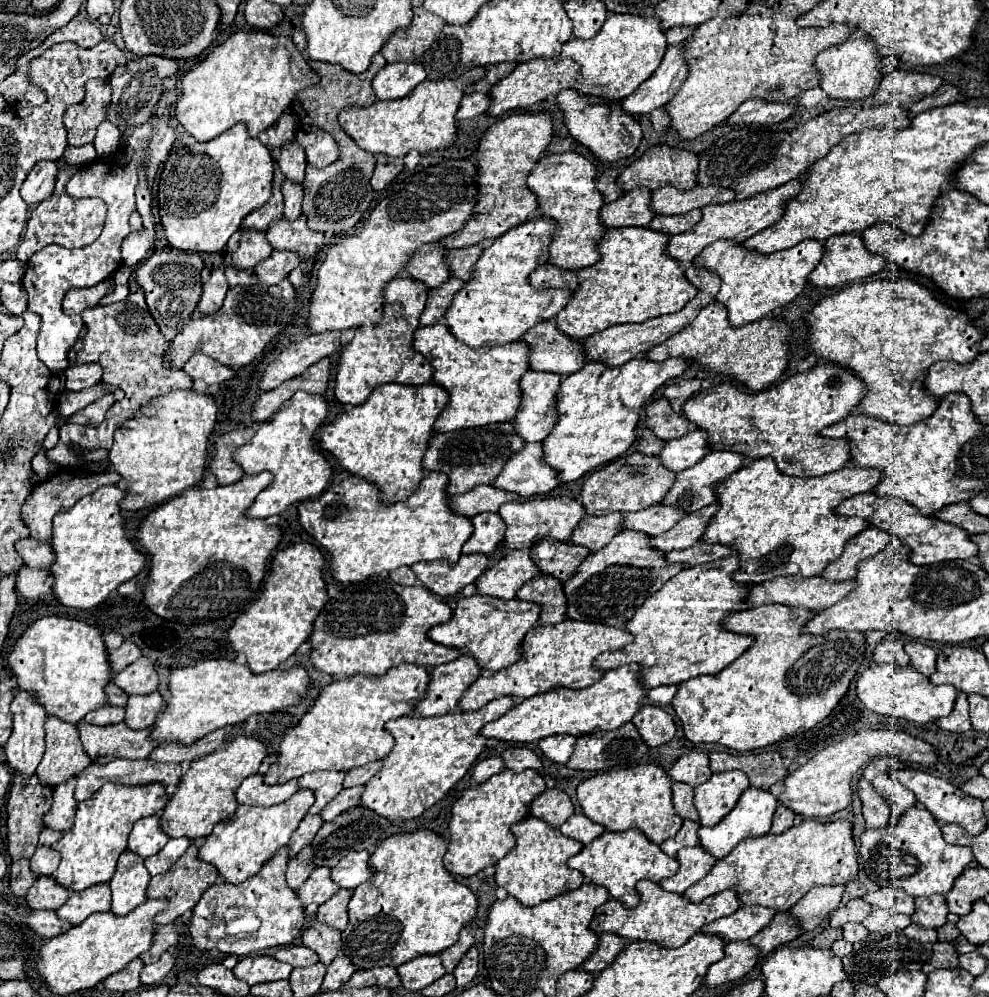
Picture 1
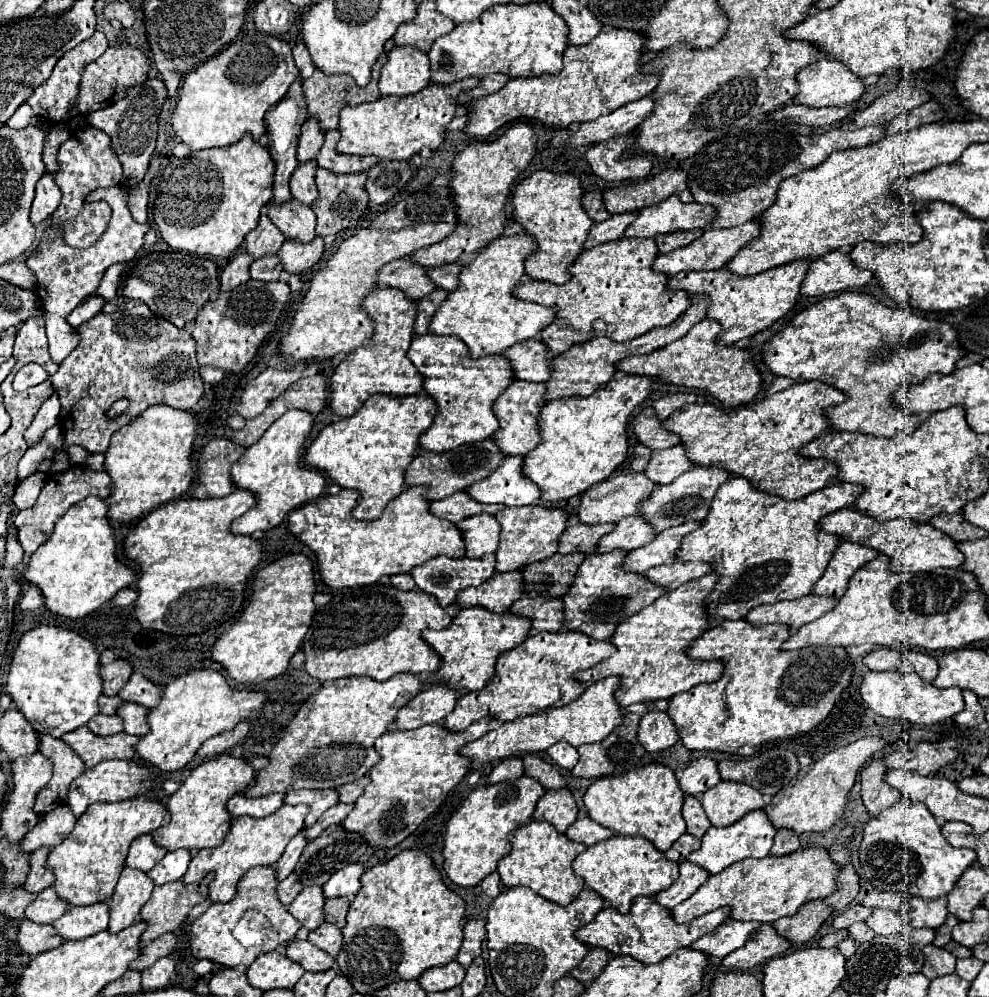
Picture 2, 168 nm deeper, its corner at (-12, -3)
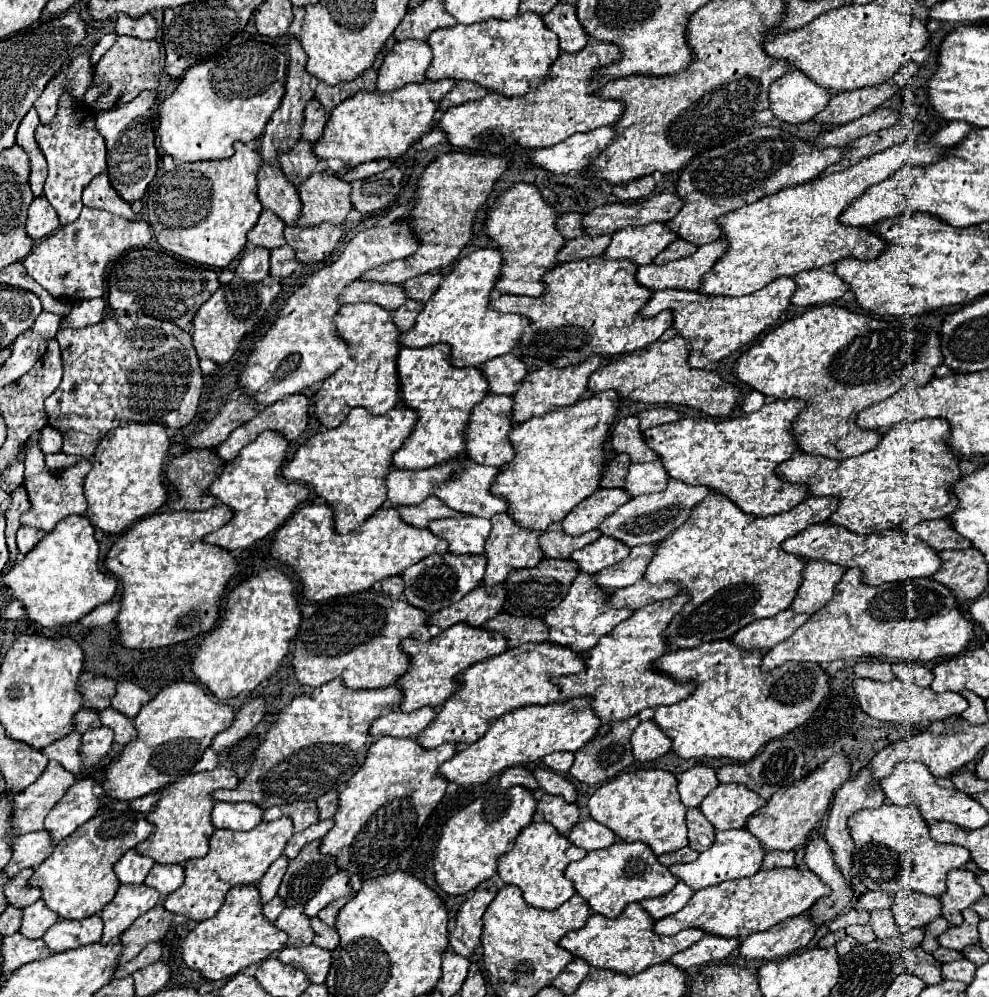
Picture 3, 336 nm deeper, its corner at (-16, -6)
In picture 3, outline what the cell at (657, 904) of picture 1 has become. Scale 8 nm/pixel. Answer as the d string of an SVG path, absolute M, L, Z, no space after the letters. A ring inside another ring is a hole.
M630 903L624 909L624 915L620 915L618 919L610 919L604 917L600 913L594 913L586 925L578 931L566 933L560 941L560 945L568 951L572 951L574 957L582 957L586 959L592 967L598 969L612 969L618 973L626 973L626 975L636 975L648 969L648 965L656 965L656 963L664 963L668 961L674 953L684 951L686 947L698 943L706 931L692 927L692 929L684 929L676 935L658 935L654 931L654 919L652 915L648 915L648 911L644 911L644 907L640 903Z

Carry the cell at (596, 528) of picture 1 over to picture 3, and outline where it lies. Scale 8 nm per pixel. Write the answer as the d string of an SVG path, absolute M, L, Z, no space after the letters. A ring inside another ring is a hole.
M594 529L594 531L588 531L580 537L572 537L572 535L566 535L564 531L546 531L540 535L540 547L544 551L546 557L552 557L552 559L568 559L572 555L574 549L582 549L584 545L596 541L600 537L600 531Z

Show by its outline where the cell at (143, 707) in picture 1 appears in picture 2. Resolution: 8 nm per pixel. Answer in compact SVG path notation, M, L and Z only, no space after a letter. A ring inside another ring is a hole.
M124 702L120 704L120 710L116 712L122 722L124 722L124 732L126 734L134 734L134 736L144 736L150 728L146 724L146 708L132 704L132 702Z

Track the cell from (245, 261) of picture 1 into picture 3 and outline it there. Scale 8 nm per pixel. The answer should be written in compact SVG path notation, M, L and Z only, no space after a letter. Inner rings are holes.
M268 209L262 211L256 227L248 233L248 241L256 247L264 247L264 249L276 249L286 245L284 241L284 223L280 223L280 219L276 219L276 215L272 215Z

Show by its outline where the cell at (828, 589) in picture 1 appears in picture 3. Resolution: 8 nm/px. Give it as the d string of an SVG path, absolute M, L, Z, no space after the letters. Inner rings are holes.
M792 609L780 611L780 615L748 623L748 627L742 627L732 637L732 641L742 649L772 649L780 641L788 639L810 617L812 615L800 615Z

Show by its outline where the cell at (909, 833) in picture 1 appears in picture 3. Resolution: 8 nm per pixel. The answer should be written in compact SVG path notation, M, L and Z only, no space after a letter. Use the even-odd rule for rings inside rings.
M884 803L878 809L872 811L860 811L850 819L850 835L856 843L856 849L852 853L852 863L854 863L854 873L860 877L860 881L870 889L870 891L884 891L888 895L896 895L902 889L912 889L930 897L940 897L946 891L946 875L952 869L960 869L970 861L970 851L958 845L944 845L938 843L930 837L928 825L920 813L918 807L914 805L892 805Z

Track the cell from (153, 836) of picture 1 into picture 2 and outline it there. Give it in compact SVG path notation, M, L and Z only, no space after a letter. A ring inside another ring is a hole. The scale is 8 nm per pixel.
M144 834L140 838L136 838L130 844L128 856L126 856L126 866L128 868L136 868L142 872L148 872L156 862L160 862L166 856L166 850L160 848L158 844L154 844L150 834Z

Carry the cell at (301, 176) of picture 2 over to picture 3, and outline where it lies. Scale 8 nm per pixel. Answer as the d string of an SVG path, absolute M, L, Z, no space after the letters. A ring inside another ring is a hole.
M300 139L300 143L296 143L296 151L290 151L288 155L280 155L282 171L290 179L290 183L296 187L312 175L316 163L318 163L318 159L316 159L316 155L312 155L310 143L304 143L302 139Z

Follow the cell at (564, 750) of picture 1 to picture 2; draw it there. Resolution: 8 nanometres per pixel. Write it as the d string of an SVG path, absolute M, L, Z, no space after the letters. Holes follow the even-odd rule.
M556 742L546 752L554 760L554 764L558 764L560 768L566 768L566 770L572 770L576 766L576 762L578 762L578 752L568 742Z

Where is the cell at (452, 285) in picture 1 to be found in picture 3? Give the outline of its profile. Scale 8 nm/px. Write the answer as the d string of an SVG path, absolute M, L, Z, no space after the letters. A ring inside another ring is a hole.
M410 299L410 301L404 303L402 307L398 307L398 309L394 311L394 323L396 323L396 327L400 327L402 333L410 331L410 329L414 327L416 317L418 317L418 313L422 311L422 307L424 307L424 303L420 303L420 301L416 301L416 299Z

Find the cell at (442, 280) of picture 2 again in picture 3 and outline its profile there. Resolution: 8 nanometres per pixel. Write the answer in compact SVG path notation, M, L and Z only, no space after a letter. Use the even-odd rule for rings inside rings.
M424 273L424 275L418 275L416 279L408 279L404 283L404 289L410 299L428 301L436 293L436 289L440 287L442 279L444 279L442 273Z

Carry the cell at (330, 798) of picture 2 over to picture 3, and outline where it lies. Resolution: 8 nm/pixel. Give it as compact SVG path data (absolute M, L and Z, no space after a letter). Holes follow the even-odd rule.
M296 801L296 803L288 803L288 805L274 805L274 807L266 809L264 821L274 821L284 815L292 817L296 831L304 831L306 827L310 827L312 823L318 821L318 805L316 805L316 801Z

